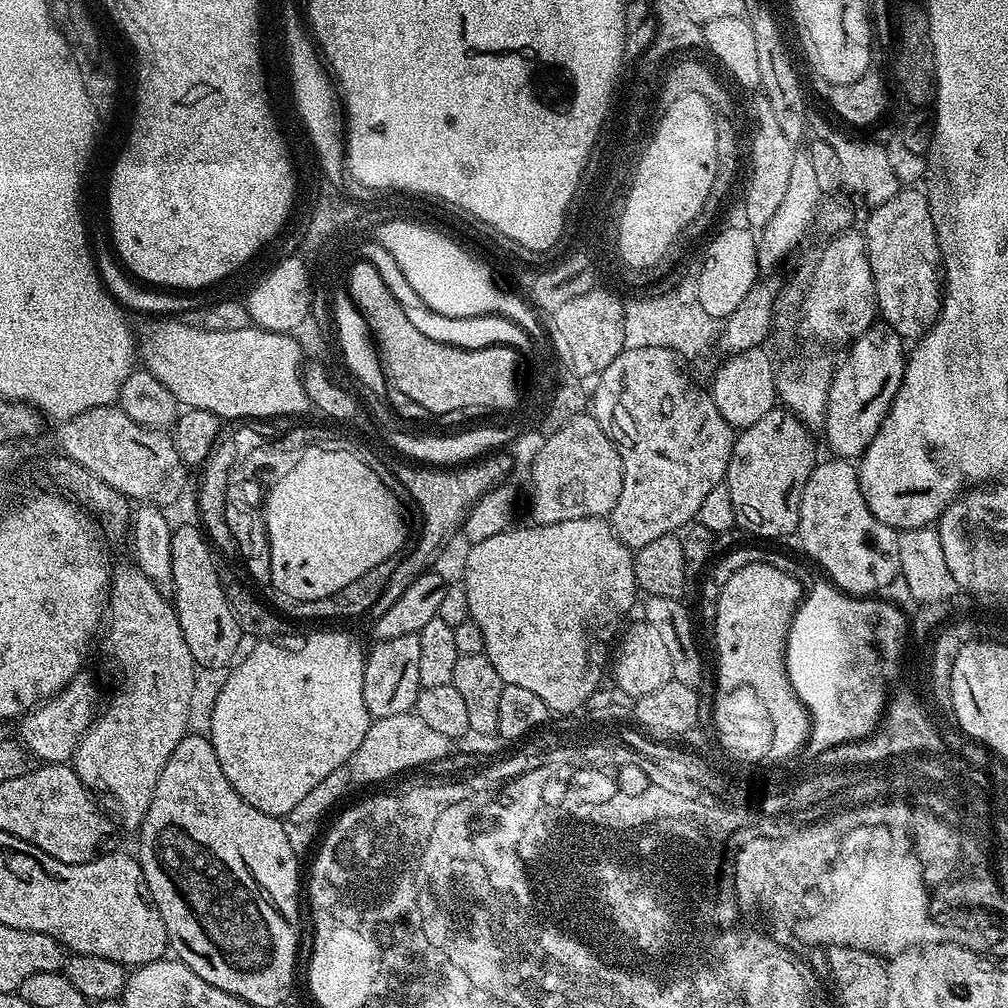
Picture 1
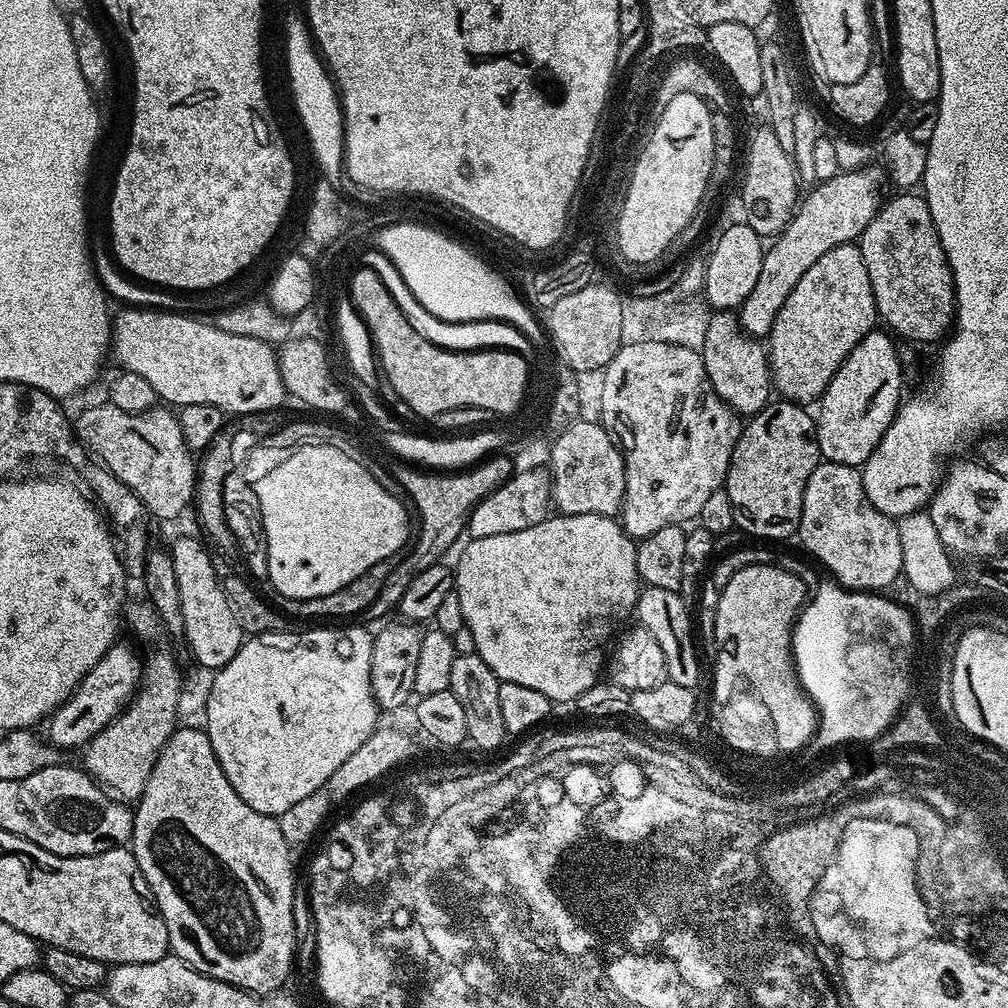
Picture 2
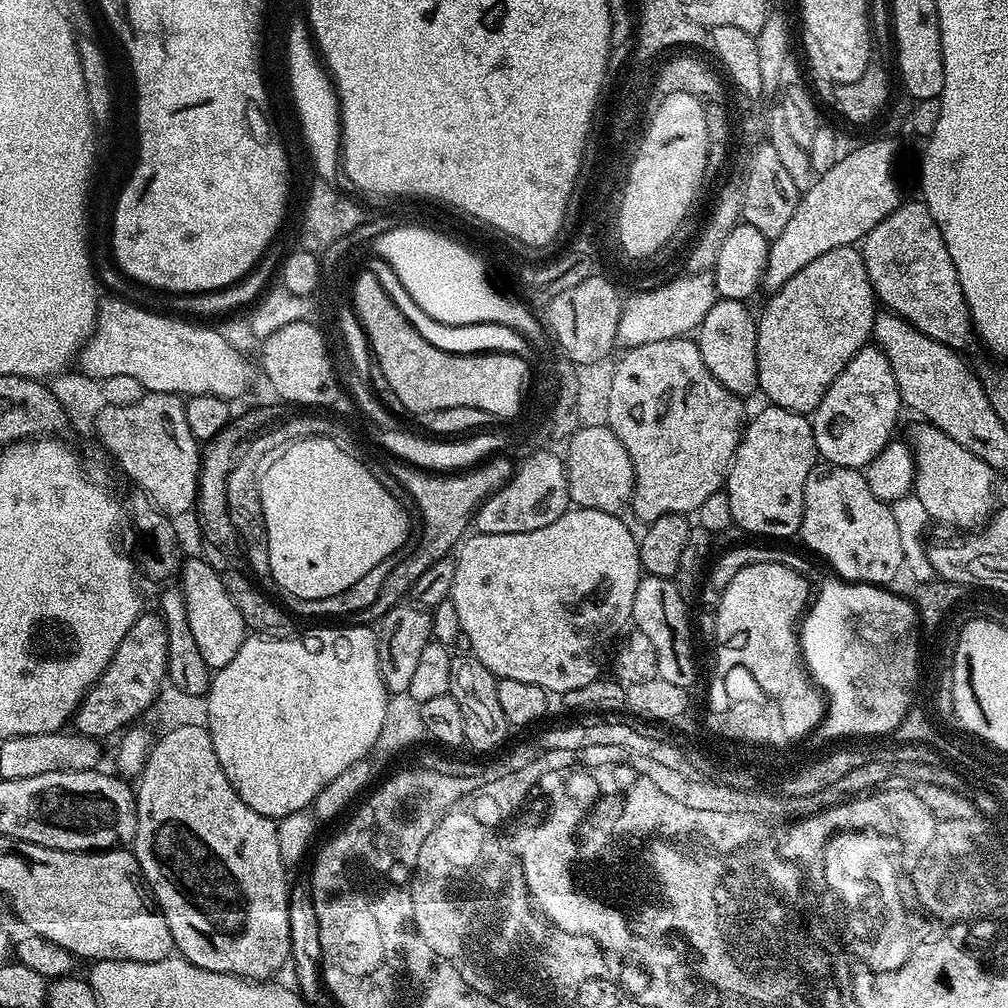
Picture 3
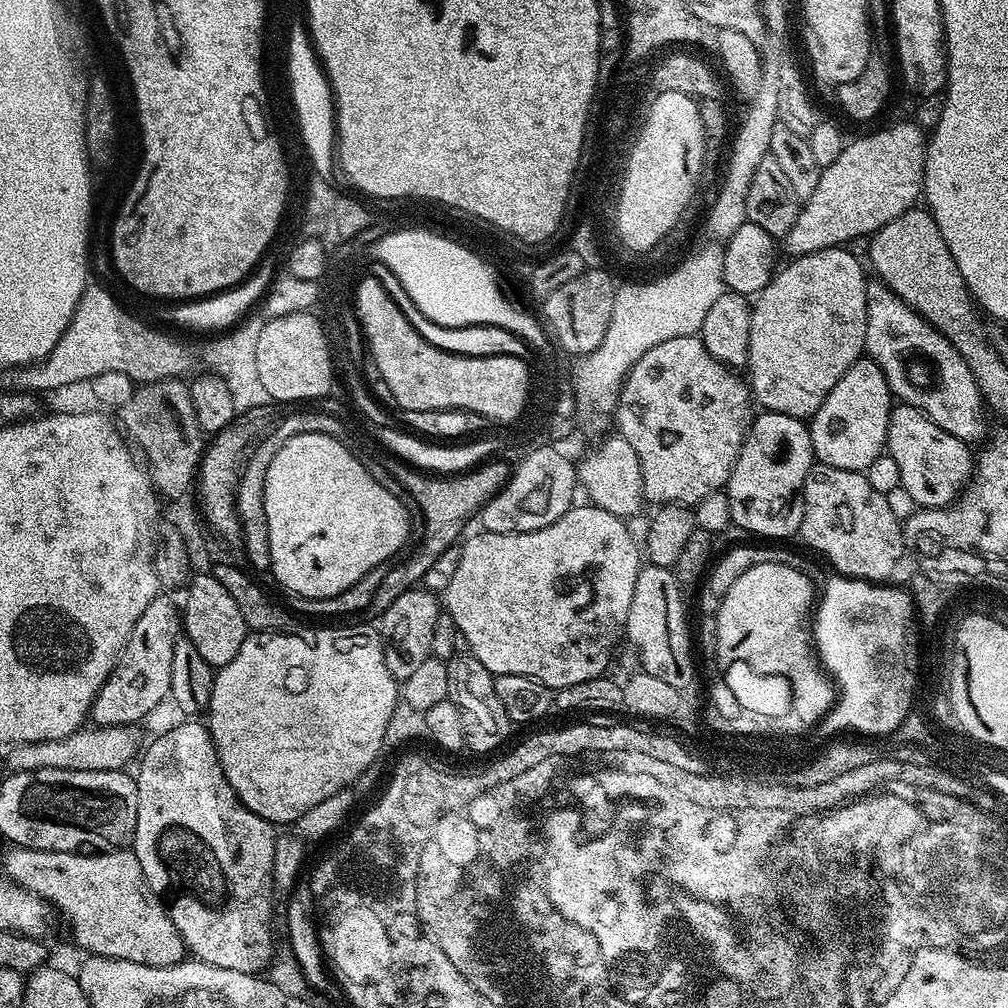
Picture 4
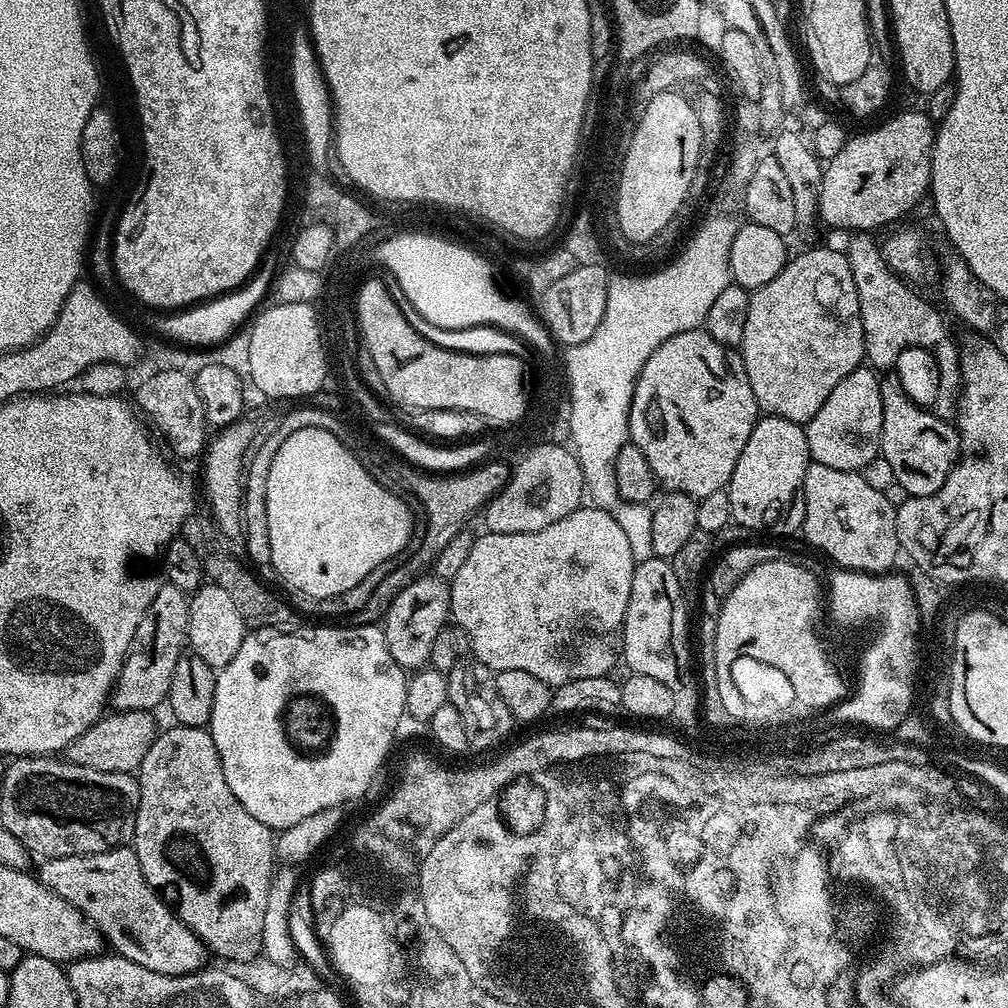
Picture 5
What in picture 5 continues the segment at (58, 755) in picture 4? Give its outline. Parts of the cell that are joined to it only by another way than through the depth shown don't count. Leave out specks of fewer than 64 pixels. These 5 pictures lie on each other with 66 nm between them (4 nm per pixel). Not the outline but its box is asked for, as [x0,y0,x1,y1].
[66,710,158,774]

